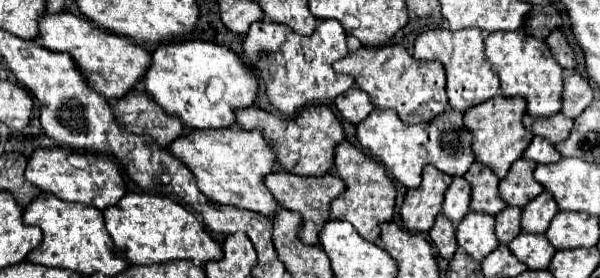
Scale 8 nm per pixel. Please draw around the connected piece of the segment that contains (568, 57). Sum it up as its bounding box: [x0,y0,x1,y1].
[545,29,575,69]

